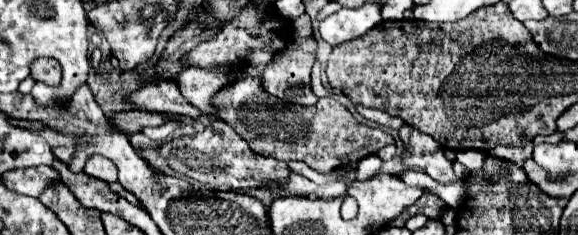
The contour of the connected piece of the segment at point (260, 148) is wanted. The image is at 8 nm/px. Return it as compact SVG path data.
M263 48L261 52L253 52L251 60L247 62L245 68L245 76L237 82L231 82L227 86L223 86L213 98L211 104L219 110L215 114L217 120L223 120L225 124L229 124L247 144L255 154L267 156L267 158L277 158L283 162L291 162L291 160L301 160L305 162L309 168L313 168L315 172L327 174L331 170L335 170L341 164L351 164L351 162L359 162L363 158L367 158L369 154L379 152L383 146L387 144L395 144L393 136L387 134L381 128L369 128L367 124L361 124L355 120L355 116L337 100L333 98L321 98L317 102L317 106L299 106L299 104L283 104L281 100L273 100L265 90L261 90L261 94L253 92L253 100L251 100L251 86L259 86L259 84L251 84L251 80L261 80L259 76L263 76L263 70L267 66L267 62L271 60L273 52L269 52L267 48Z

